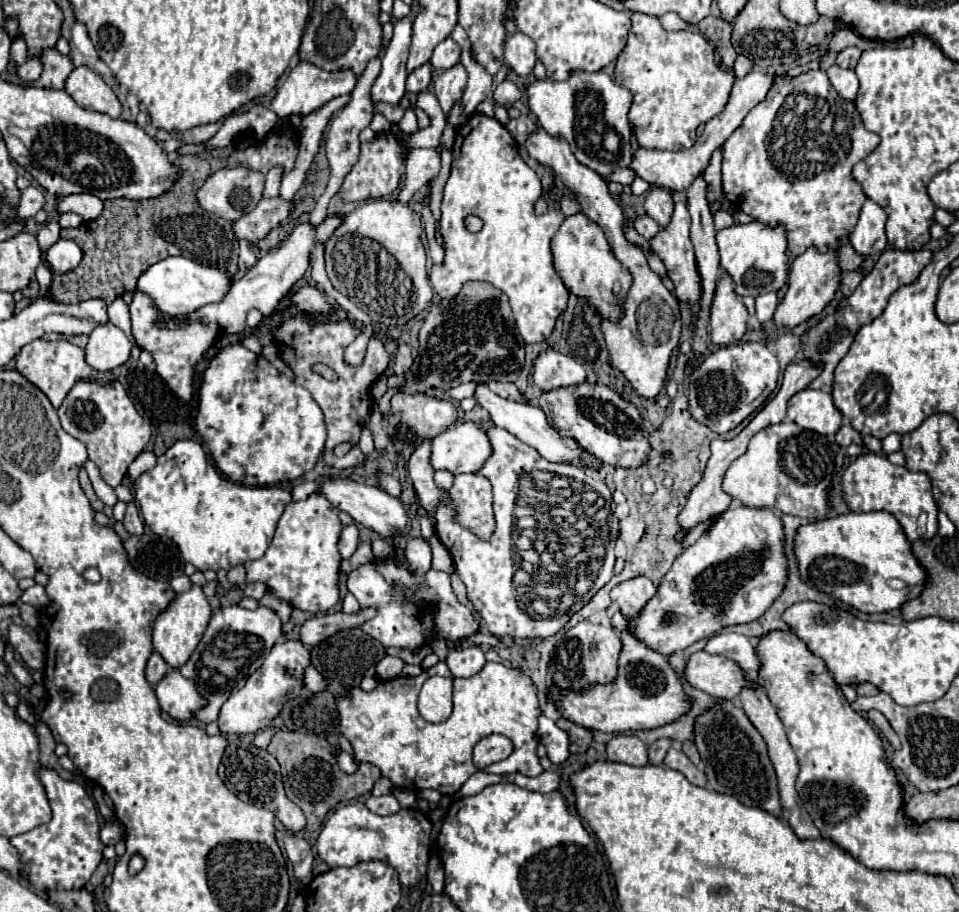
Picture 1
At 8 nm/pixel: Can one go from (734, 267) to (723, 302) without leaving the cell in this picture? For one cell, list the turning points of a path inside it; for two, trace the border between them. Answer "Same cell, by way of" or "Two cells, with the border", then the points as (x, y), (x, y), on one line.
Two cells, with the border (722, 272), (728, 274), (728, 276), (733, 280), (733, 285), (735, 285), (736, 294), (738, 294), (738, 296), (743, 297)

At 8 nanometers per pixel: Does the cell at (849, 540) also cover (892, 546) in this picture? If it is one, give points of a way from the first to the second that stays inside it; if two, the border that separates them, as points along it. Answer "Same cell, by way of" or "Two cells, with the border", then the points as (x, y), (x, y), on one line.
Same cell, by way of (871, 546)

